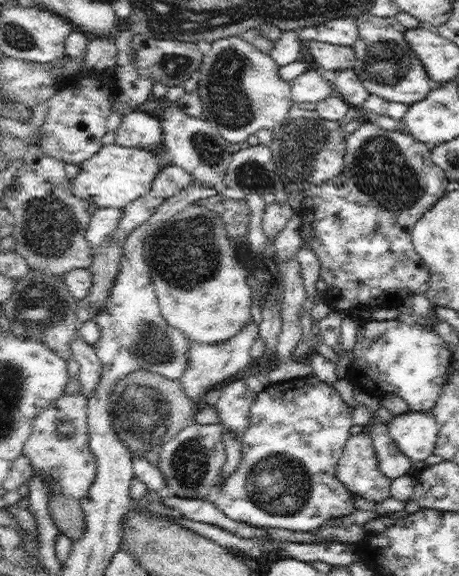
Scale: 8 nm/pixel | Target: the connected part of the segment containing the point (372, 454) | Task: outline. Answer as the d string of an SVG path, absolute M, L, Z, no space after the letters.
M361 432L350 438L338 474L357 495L377 502L390 497L392 479L383 472L374 438L369 434Z

